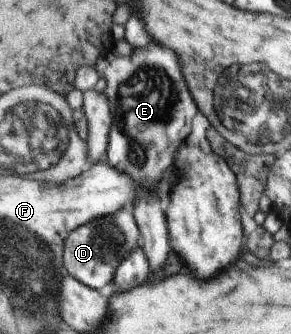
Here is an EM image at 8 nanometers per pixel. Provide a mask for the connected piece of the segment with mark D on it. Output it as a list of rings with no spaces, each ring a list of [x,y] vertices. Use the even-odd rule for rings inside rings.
[[[119,208],[115,214],[103,216],[90,223],[80,225],[64,239],[62,266],[68,275],[88,288],[100,290],[114,281],[116,267],[134,251],[140,248],[138,223],[130,208]]]

